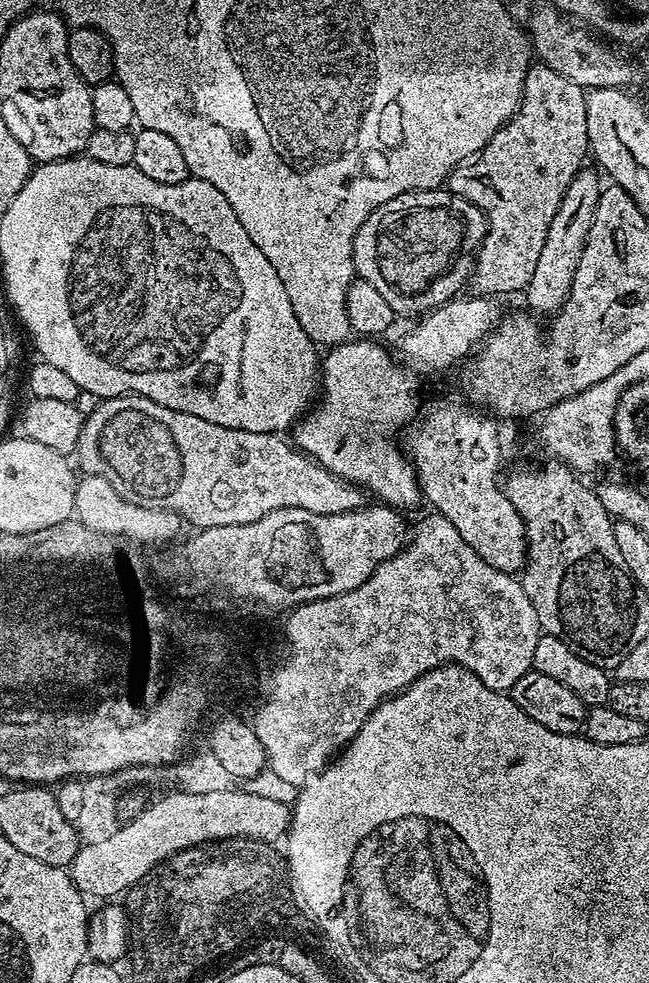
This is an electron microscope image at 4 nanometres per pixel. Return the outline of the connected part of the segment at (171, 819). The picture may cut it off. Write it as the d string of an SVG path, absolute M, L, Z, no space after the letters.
M235 787L215 792L186 793L169 791L160 800L141 809L132 819L119 825L114 834L96 843L81 845L70 865L72 880L83 895L100 896L102 900L116 898L137 884L149 870L154 869L167 857L188 849L192 845L204 844L210 840L231 840L247 838L250 840L274 841L277 833L290 819L290 808L286 803L272 796L259 796L256 792L238 792Z

